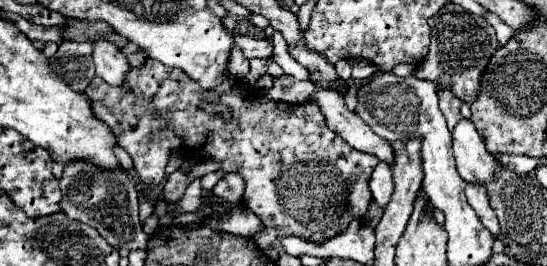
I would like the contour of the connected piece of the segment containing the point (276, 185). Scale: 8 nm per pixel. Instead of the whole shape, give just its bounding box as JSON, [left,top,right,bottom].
[86,59,378,249]

